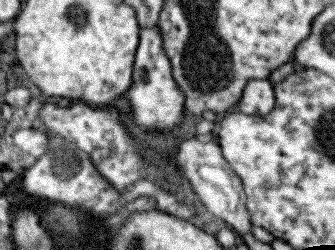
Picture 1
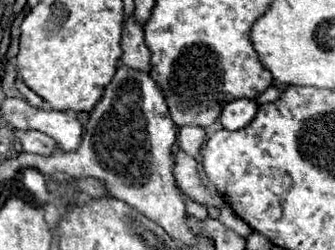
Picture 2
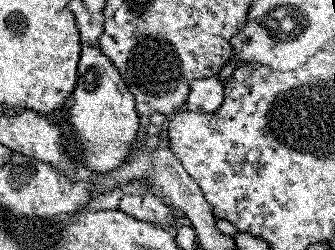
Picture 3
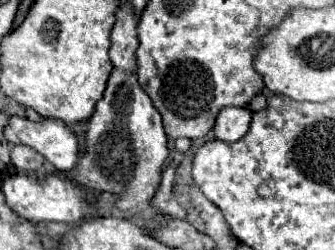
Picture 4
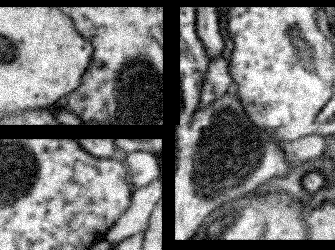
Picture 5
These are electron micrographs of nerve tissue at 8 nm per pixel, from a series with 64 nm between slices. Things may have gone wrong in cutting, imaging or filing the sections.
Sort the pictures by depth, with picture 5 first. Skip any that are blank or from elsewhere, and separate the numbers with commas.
5, 2, 4, 3, 1

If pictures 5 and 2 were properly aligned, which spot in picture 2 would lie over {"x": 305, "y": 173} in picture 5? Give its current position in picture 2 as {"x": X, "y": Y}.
{"x": 43, "y": 169}

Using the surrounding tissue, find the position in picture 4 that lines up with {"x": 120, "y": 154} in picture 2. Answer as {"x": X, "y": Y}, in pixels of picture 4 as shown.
{"x": 113, "y": 168}

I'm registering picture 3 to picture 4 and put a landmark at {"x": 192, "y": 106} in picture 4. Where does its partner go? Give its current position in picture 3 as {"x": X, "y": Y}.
{"x": 163, "y": 86}

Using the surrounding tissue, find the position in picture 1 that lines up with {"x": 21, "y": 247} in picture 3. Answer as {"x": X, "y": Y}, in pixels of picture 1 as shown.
{"x": 61, "y": 239}

